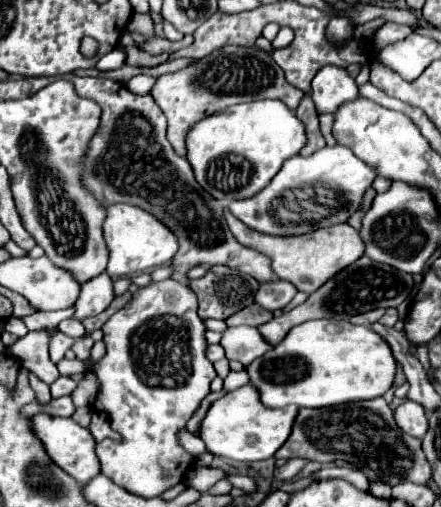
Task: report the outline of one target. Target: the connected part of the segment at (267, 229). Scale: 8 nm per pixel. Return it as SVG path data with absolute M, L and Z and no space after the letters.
M339 144L333 148L325 146L307 158L293 156L285 160L279 174L269 182L269 186L265 186L265 190L261 190L261 194L241 202L231 202L229 212L257 232L297 236L345 222L359 208L361 196L375 176L375 170L365 166L365 162L361 162L349 148Z

